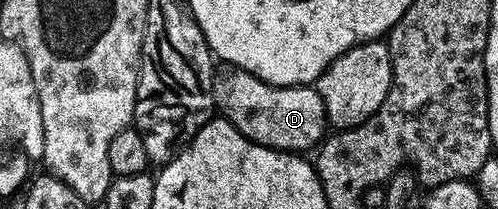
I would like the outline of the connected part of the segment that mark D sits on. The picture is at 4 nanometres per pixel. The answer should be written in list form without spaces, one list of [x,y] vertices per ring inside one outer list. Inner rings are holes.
[[[218,62],[212,70],[211,92],[216,110],[247,139],[288,153],[312,149],[324,138],[324,101],[312,86],[275,87],[232,63]]]

